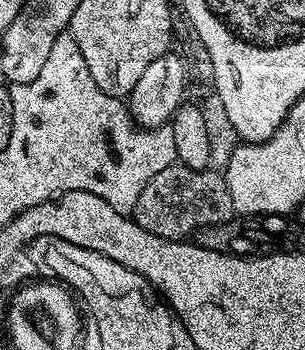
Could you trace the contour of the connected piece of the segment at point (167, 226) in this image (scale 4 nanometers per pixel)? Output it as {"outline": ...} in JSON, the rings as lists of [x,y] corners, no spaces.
{"outline":[[[179,164],[162,168],[158,176],[148,181],[146,188],[142,188],[142,196],[138,198],[134,211],[137,224],[146,228],[146,232],[177,240],[191,239],[207,226],[229,221],[233,214],[230,188],[219,169],[195,170]]]}

